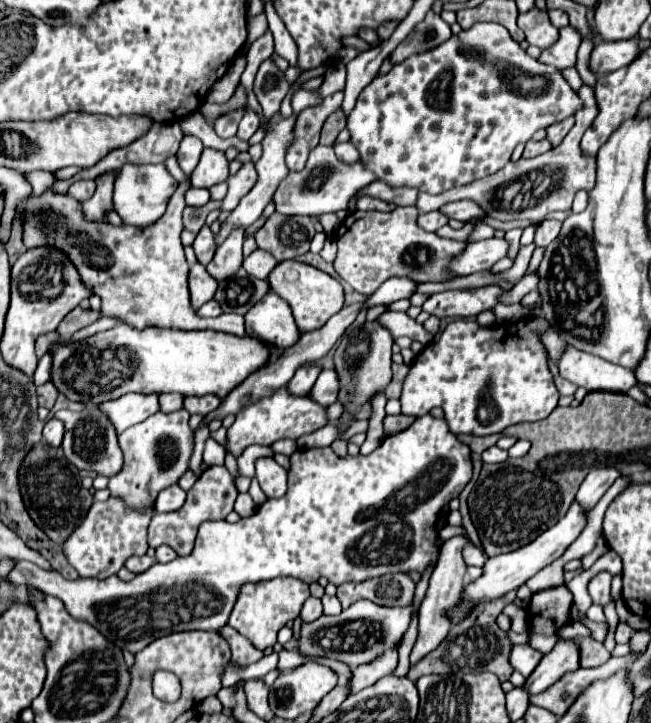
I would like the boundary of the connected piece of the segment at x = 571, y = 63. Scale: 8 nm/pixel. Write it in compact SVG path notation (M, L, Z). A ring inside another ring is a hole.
M567 25L559 29L559 41L551 45L549 49L545 49L539 61L553 65L559 71L565 67L575 67L575 55L577 55L579 45L581 45L581 37L577 35L577 29L573 25Z

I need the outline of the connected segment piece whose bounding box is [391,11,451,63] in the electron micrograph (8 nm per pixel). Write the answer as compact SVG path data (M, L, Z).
M429 11L427 17L407 35L407 39L391 53L391 61L399 63L403 59L407 59L409 55L417 53L417 51L427 51L437 47L439 43L447 41L451 37L451 29L449 25L439 19L437 13Z

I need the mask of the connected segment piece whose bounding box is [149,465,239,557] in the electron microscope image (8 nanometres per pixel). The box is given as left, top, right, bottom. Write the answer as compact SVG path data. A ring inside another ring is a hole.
M215 465L203 471L203 475L197 479L197 483L187 491L187 501L181 509L173 513L155 513L149 525L149 545L159 547L159 545L169 545L175 549L177 555L185 557L191 555L193 551L193 541L197 535L197 527L203 521L209 519L225 519L233 511L233 503L237 499L239 491L235 487L235 477L227 471L225 465Z

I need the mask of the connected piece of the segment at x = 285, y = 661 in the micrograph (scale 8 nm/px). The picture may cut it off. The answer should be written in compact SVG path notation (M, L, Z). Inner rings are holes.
M283 649L281 653L279 653L279 669L281 671L287 671L287 669L295 669L295 667L299 667L301 663L307 663L307 659L303 657L303 655L297 655L297 651L287 651L287 649Z

